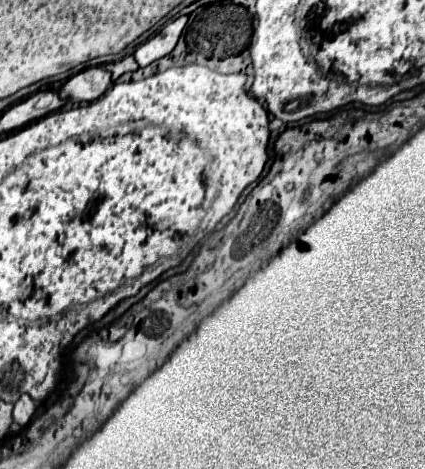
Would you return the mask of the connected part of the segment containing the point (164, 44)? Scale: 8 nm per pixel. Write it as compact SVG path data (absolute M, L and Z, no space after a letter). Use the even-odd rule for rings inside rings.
M178 17L176 21L168 23L156 37L152 37L150 41L146 41L144 45L140 45L134 53L134 59L140 67L146 67L150 65L152 61L158 61L162 57L166 57L178 43L180 35L182 35L182 29L186 25L188 17Z

